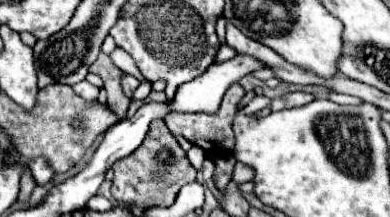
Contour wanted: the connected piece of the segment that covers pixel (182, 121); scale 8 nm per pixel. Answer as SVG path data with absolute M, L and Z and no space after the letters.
M233 84L229 88L229 92L225 94L221 108L217 114L205 114L205 112L197 112L196 114L169 114L165 118L167 128L175 134L175 136L183 136L185 140L189 140L195 146L201 146L203 150L209 150L209 154L221 156L221 154L231 154L233 146L235 146L235 134L233 134L233 118L239 112L239 102L245 96L245 90L239 84Z

